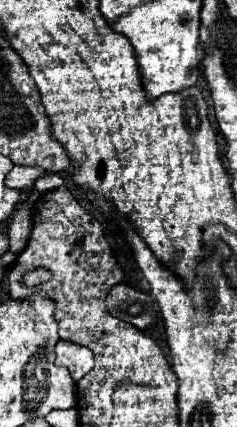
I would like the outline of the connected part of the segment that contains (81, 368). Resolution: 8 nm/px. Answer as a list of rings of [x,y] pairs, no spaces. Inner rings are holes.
[[[63,340],[57,342],[55,354],[57,354],[55,362],[59,366],[65,366],[75,382],[81,380],[93,368],[93,362],[95,362],[89,348],[75,346],[75,344],[69,344],[69,342],[63,342]]]

